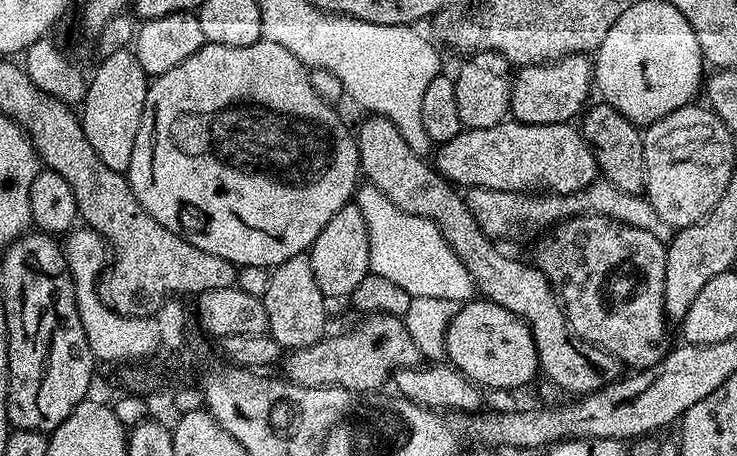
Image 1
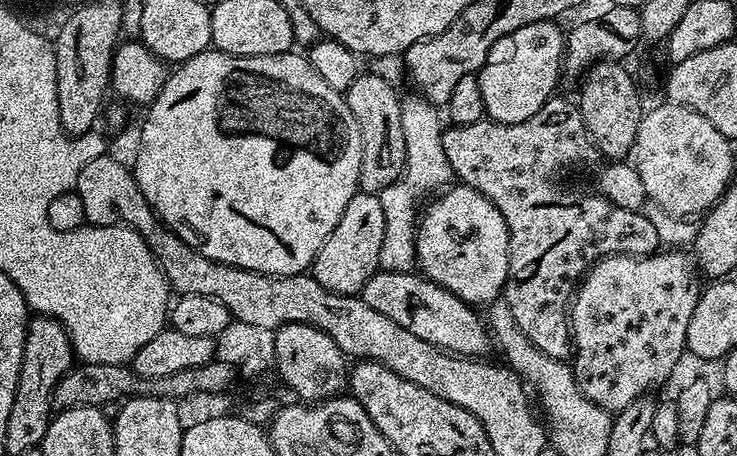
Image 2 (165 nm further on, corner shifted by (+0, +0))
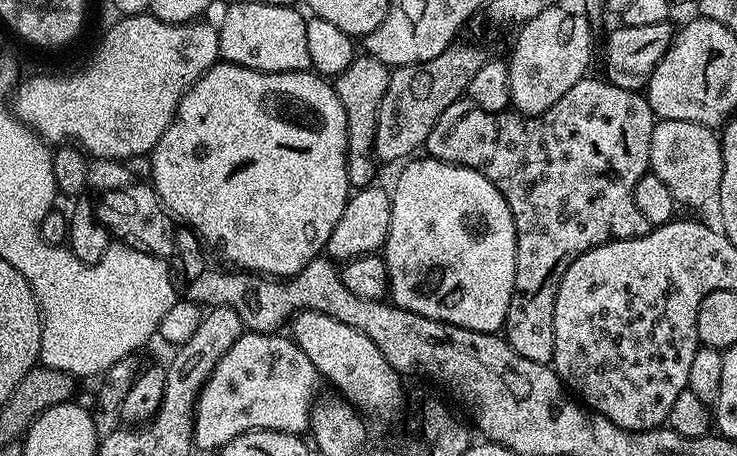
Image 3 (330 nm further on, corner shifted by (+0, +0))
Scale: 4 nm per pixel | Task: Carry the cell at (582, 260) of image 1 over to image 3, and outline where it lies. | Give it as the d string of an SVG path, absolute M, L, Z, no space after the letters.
M585 78L578 81L548 112L541 116L525 116L522 112L505 110L503 112L491 112L482 110L471 98L461 98L453 102L442 111L441 117L434 123L430 130L426 143L427 155L434 160L445 160L448 164L461 164L464 168L478 170L490 182L494 182L496 189L506 198L506 202L512 211L514 226L516 227L516 273L514 274L514 294L510 298L510 310L506 314L506 322L502 329L503 339L508 341L512 349L522 358L530 358L530 362L551 365L554 354L554 302L558 294L558 286L562 282L562 274L586 250L597 248L599 244L607 244L610 240L629 240L635 236L644 236L650 231L650 225L646 218L642 218L640 208L636 205L636 183L649 171L651 134L658 118L653 114L652 108L648 105L647 95L640 92L622 90L618 86L608 83L607 79L592 80Z

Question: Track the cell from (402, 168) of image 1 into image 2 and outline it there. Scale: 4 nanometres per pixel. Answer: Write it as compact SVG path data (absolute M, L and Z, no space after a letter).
M368 70L357 76L354 86L343 93L344 101L350 106L350 114L354 114L354 122L358 122L358 130L362 134L362 166L360 167L361 192L379 194L386 186L390 186L397 177L404 175L406 162L406 142L402 134L401 97L396 97L393 81L376 75Z

